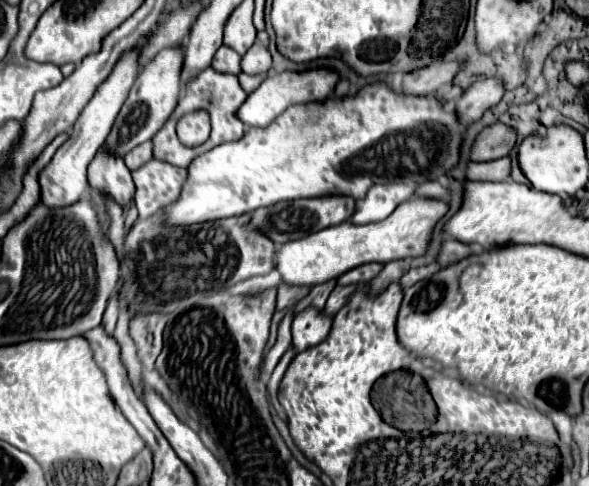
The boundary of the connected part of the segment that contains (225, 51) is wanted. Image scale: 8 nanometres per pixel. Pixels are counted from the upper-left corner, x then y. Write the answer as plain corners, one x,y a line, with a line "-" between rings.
222,45
212,59
212,67
222,73
238,75
240,73
240,55
234,49
230,49
228,45

